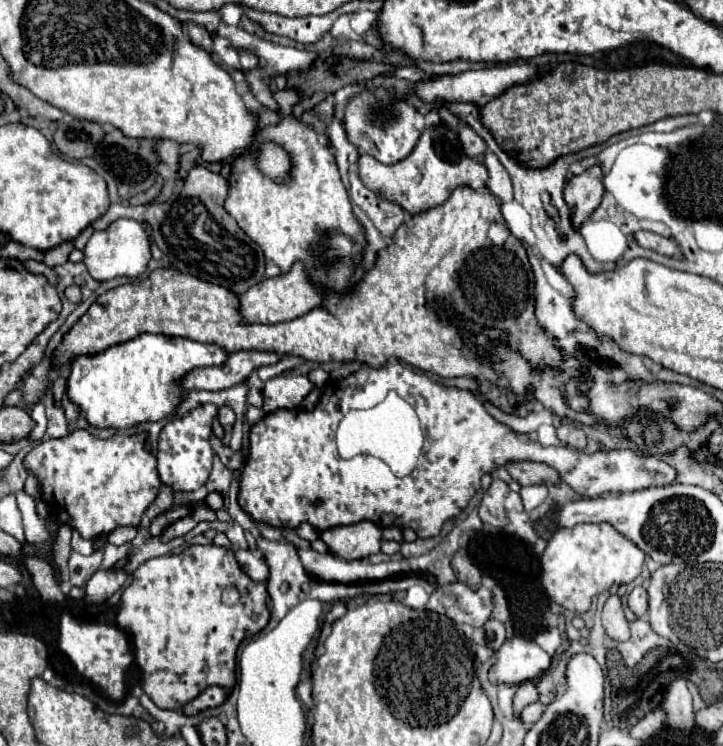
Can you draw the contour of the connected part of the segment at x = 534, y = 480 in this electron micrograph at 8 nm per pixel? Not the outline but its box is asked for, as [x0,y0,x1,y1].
[505,462,561,486]

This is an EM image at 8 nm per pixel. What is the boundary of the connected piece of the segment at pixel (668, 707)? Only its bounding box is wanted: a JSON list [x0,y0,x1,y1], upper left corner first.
[663,678,695,728]

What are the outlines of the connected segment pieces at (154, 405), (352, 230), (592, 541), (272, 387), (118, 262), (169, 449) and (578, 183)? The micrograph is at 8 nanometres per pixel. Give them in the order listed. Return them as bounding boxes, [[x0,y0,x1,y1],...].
[[67,334,229,430],[225,90,367,294],[541,524,645,614],[263,376,313,414],[83,220,151,282],[157,404,217,492],[563,166,603,228]]

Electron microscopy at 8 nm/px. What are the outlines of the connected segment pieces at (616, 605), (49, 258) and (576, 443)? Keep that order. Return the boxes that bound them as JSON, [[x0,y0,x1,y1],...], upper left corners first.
[[603,596,629,642],[43,242,73,266],[557,420,585,448]]

